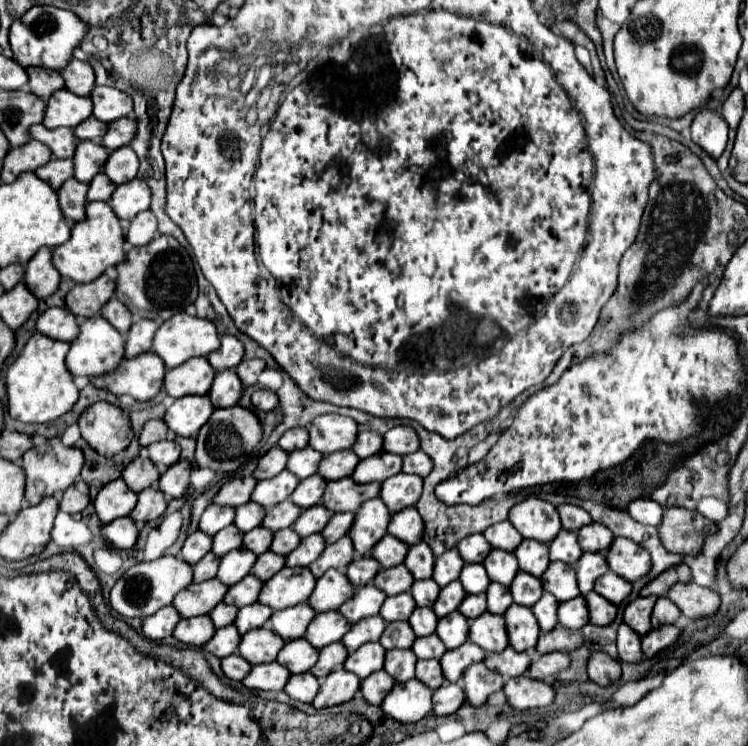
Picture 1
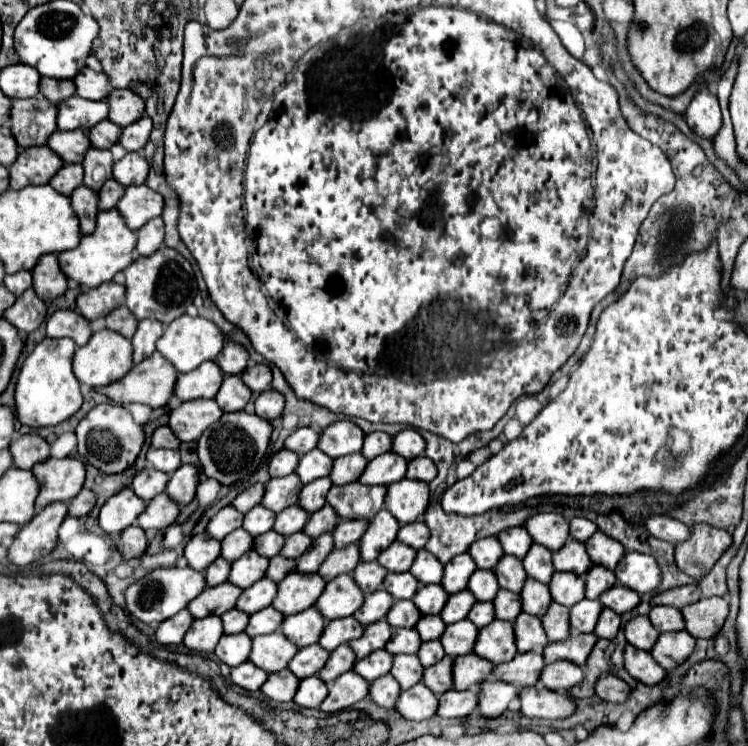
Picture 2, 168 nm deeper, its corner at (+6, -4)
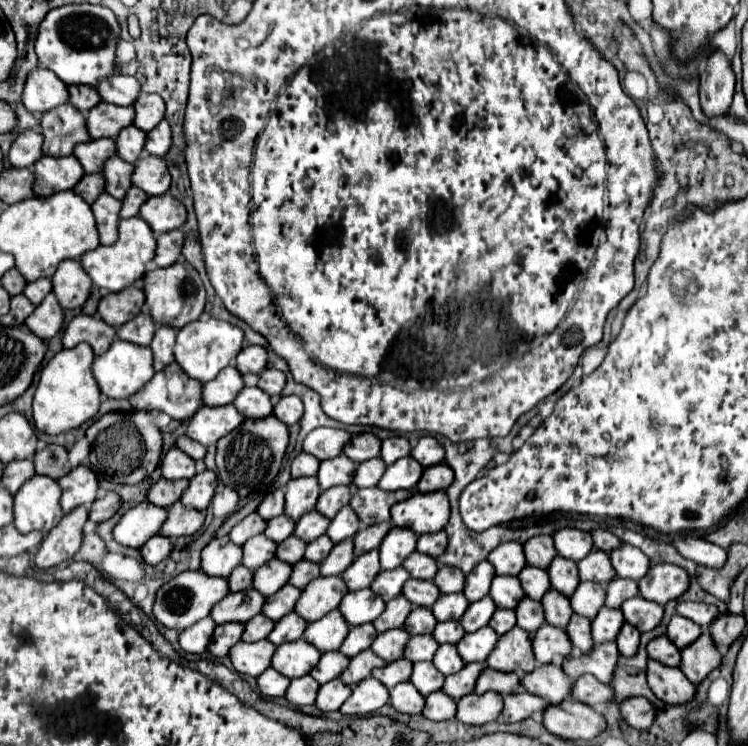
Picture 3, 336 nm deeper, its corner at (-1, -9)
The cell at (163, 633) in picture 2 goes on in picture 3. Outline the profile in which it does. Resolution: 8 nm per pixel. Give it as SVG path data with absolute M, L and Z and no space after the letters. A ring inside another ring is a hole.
M208 616L208 618L196 622L194 626L190 626L188 630L182 630L180 632L180 646L190 654L206 652L212 642L214 626L216 626L216 622Z

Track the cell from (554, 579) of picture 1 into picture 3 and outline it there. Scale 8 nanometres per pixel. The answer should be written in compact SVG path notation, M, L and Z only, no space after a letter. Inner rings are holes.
M580 582L580 586L576 588L576 592L572 594L570 602L576 614L582 614L590 620L594 620L594 614L598 614L598 610L604 606L604 598L606 596L606 588L598 582Z

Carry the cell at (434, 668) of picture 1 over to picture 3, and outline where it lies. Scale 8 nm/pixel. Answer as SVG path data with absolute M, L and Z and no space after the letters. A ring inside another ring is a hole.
M466 664L460 672L446 676L442 692L446 692L454 700L458 700L466 694L472 694L474 682L478 680L478 674L482 674L484 668L486 668L486 664Z

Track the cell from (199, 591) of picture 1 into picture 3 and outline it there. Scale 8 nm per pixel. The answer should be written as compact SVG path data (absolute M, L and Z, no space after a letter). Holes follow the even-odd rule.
M250 588L246 592L236 592L236 594L228 594L224 600L220 600L214 608L212 608L212 618L216 620L216 624L226 624L226 622L248 622L250 618L258 616L262 612L266 598Z

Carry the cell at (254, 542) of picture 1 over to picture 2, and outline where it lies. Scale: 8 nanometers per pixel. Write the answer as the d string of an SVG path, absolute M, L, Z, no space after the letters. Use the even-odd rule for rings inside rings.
M269 531L269 533L263 533L263 535L255 537L253 549L255 549L257 553L263 553L263 557L271 559L271 557L275 557L275 555L279 553L279 549L283 547L283 541L285 541L283 535L279 535L279 533L275 533L275 531Z

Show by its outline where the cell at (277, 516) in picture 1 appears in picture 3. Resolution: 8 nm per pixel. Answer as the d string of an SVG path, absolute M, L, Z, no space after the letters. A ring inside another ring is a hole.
M308 512L296 522L294 536L302 538L304 542L312 542L314 538L320 538L326 534L330 520L318 512Z

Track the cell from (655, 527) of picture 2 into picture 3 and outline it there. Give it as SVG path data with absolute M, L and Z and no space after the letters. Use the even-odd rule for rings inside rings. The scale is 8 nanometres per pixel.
M692 536L678 538L674 542L674 546L684 558L696 562L698 566L706 566L706 568L722 568L728 558L726 550L722 550L720 546L710 544L702 538L692 538Z

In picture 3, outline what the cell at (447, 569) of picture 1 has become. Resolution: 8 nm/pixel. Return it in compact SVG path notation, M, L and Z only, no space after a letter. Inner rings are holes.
M480 562L472 574L468 574L466 578L466 588L464 588L464 596L470 600L470 602L476 602L476 600L482 600L484 596L488 596L490 592L490 582L494 578L494 566L490 566L490 562Z

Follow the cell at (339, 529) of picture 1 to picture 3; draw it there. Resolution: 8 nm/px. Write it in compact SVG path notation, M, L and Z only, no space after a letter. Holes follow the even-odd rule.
M380 522L380 524L374 524L374 526L368 526L368 528L362 528L356 536L354 536L354 554L364 554L364 552L370 552L374 548L378 548L384 540L384 536L390 532L392 524L390 522Z

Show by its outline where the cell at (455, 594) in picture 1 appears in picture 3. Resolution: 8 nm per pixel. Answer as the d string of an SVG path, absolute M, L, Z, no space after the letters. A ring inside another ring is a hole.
M486 596L486 598L478 600L478 602L472 602L460 622L462 622L466 632L476 632L476 630L488 626L494 612L496 612L494 600L490 596Z

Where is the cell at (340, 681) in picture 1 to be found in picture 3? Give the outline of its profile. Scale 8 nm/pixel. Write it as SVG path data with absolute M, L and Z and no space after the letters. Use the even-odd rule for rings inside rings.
M370 676L362 680L358 686L354 686L352 696L346 700L340 712L348 716L368 716L380 710L384 704L388 704L390 702L388 696L390 696L390 690L374 676Z

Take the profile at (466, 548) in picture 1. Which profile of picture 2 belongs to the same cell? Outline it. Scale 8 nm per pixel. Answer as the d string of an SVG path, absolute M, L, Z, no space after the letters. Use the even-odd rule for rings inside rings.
M485 537L483 541L475 541L475 545L471 545L471 549L467 551L475 565L479 569L493 569L499 561L499 557L503 555L503 549L497 541L497 537Z

